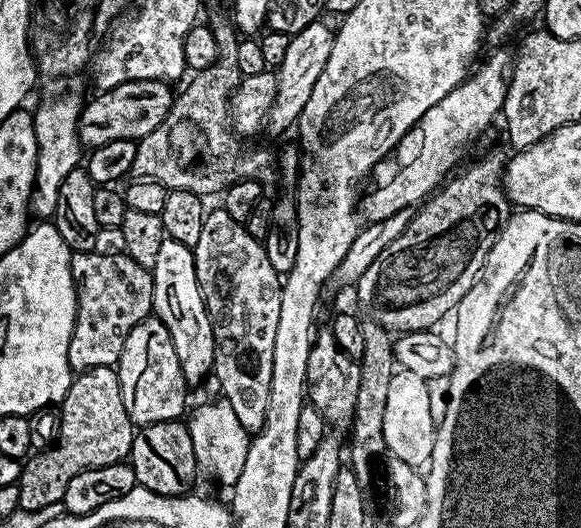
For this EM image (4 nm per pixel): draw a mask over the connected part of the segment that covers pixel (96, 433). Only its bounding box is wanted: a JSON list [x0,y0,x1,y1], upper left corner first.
[17,366,137,510]

